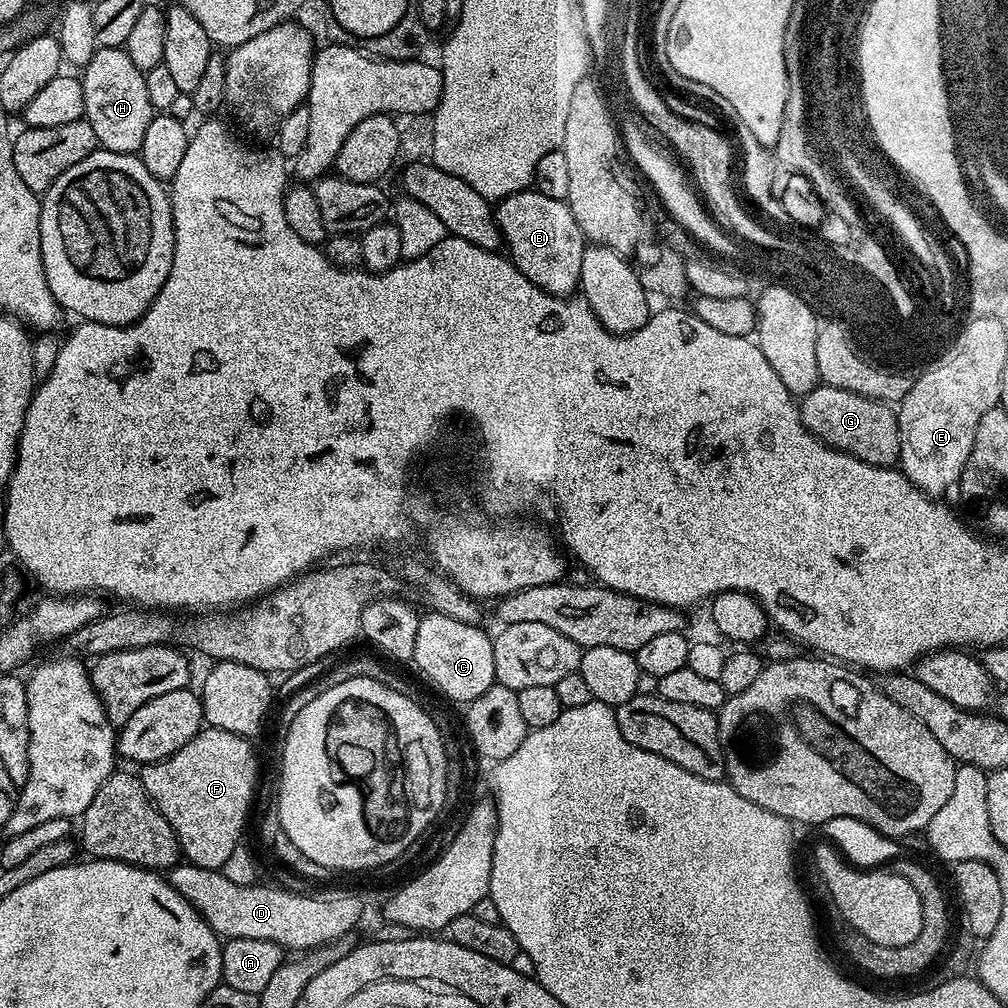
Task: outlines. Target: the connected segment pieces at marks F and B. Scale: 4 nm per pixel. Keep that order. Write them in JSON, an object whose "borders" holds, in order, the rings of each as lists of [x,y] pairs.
{"borders":[[[[205,726],[197,736],[190,738],[190,742],[186,742],[186,746],[182,746],[182,750],[139,769],[138,775],[146,794],[173,827],[187,863],[220,870],[226,858],[230,858],[230,854],[241,847],[240,835],[244,832],[244,823],[252,808],[252,795],[256,792],[256,752],[248,744],[251,743],[243,736]]],[[[535,190],[515,192],[498,201],[494,208],[496,225],[502,237],[506,255],[512,261],[512,265],[534,286],[546,290],[551,296],[571,297],[580,287],[580,275],[582,274],[582,254],[586,247],[586,241],[578,222],[574,222],[574,214],[570,210],[567,200],[558,198],[546,198],[546,194]]]]}

